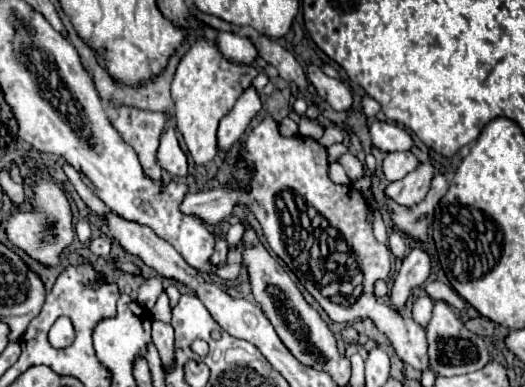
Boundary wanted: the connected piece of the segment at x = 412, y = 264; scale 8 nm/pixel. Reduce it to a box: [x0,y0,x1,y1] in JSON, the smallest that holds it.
[390,248,432,310]

